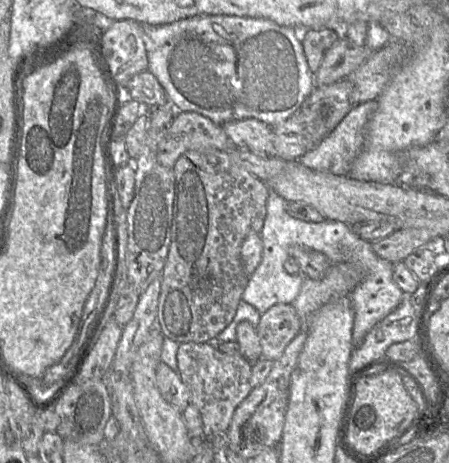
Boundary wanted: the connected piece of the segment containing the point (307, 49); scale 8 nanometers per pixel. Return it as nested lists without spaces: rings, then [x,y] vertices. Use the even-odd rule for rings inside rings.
[[[309,29],[300,35],[304,54],[311,72],[315,73],[325,52],[336,43],[340,37],[331,29]]]

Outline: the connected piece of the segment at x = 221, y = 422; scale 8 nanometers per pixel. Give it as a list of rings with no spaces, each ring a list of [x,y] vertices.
[[[184,343],[179,344],[177,366],[181,379],[190,389],[191,404],[201,414],[204,438],[224,437],[235,410],[252,390],[252,363],[243,356],[219,352],[213,343]]]

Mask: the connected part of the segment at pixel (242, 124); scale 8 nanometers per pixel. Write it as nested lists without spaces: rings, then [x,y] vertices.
[[[248,118],[226,122],[222,129],[233,146],[260,156],[275,157],[272,128],[267,124]]]

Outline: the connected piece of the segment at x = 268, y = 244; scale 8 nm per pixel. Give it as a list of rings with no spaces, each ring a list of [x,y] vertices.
[[[270,190],[266,202],[266,215],[260,232],[263,243],[262,260],[250,276],[242,294],[242,301],[253,306],[260,314],[276,304],[292,304],[298,296],[304,276],[302,273],[290,275],[284,269],[291,246],[304,246],[323,253],[331,264],[350,263],[362,269],[362,280],[350,294],[354,311],[352,331],[353,349],[360,346],[367,333],[382,319],[393,312],[402,302],[404,292],[393,279],[390,261],[378,257],[372,250],[372,243],[361,239],[353,227],[336,220],[306,222],[292,217],[286,211],[287,201]]]

